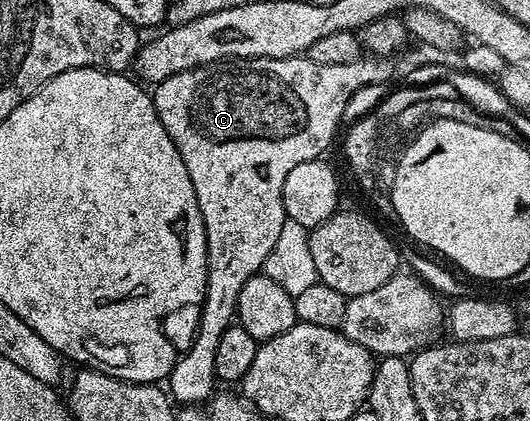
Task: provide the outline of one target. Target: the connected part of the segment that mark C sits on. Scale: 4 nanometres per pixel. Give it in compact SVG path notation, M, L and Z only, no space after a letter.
M307 56L242 58L211 66L196 66L194 70L179 72L156 83L154 90L157 91L151 94L153 107L157 109L159 120L167 136L171 136L179 156L183 156L183 164L187 164L191 184L195 184L195 196L199 200L199 212L205 225L209 261L209 270L205 274L205 296L199 302L201 315L197 318L193 343L183 350L167 379L168 393L178 403L204 404L215 393L218 385L215 348L219 348L223 332L234 325L243 284L247 284L254 274L262 273L279 240L286 220L283 180L287 180L287 172L291 172L295 164L316 162L324 155L321 153L332 144L349 101L364 86L387 81L388 64L384 57L376 56L358 56L354 62L343 64L315 64Z

